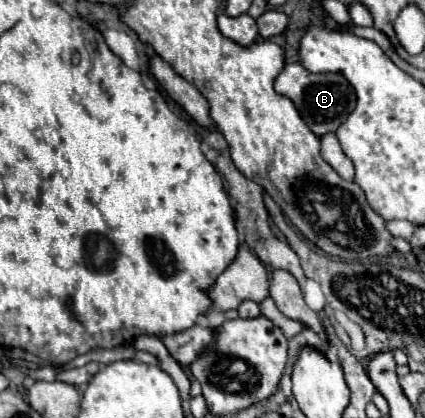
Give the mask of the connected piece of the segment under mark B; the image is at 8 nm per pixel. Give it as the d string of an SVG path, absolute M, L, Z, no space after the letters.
M299 62L285 64L281 74L275 78L275 92L287 96L295 104L299 116L315 136L335 132L357 104L355 90L343 74L311 74Z

